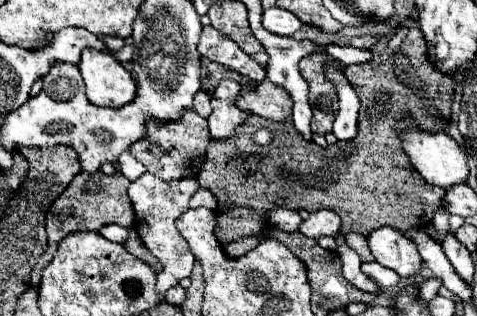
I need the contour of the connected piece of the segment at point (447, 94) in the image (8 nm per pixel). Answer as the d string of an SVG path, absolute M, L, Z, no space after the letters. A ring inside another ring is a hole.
M405 19L403 25L381 37L371 53L371 63L357 63L343 69L343 75L361 99L359 133L353 141L337 141L321 149L299 137L291 117L283 123L273 123L257 115L247 117L231 139L211 141L197 179L201 189L215 195L217 225L213 233L221 245L261 233L267 227L267 213L275 207L307 209L309 213L323 207L333 209L341 217L343 235L357 231L367 237L379 225L389 225L405 233L413 227L425 229L431 223L433 213L443 205L445 189L419 183L423 179L401 151L401 139L393 131L393 125L409 113L421 129L445 131L451 117L455 81L427 61L425 39L413 19ZM261 127L275 129L275 141L269 147L251 141L251 135ZM251 155L261 157L259 169L247 169L245 161ZM239 163L245 163L245 167L239 167ZM299 191L303 201L299 201Z

